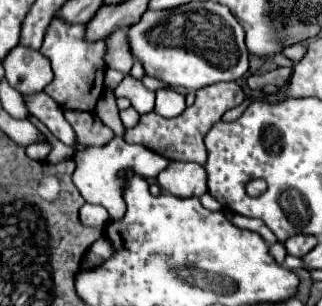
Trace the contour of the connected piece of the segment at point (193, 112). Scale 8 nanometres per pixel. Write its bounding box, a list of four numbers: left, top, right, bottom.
[124,82,245,165]

